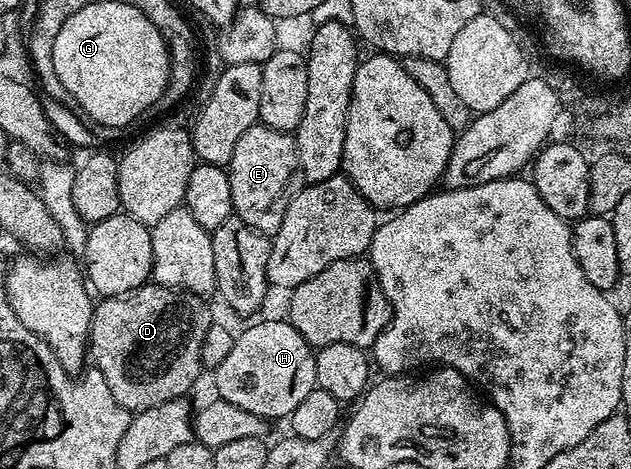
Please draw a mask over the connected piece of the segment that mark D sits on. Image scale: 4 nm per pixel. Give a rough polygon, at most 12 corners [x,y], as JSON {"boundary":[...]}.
{"boundary":[[146,283],[93,307],[92,364],[136,415],[203,374],[204,296]]}

